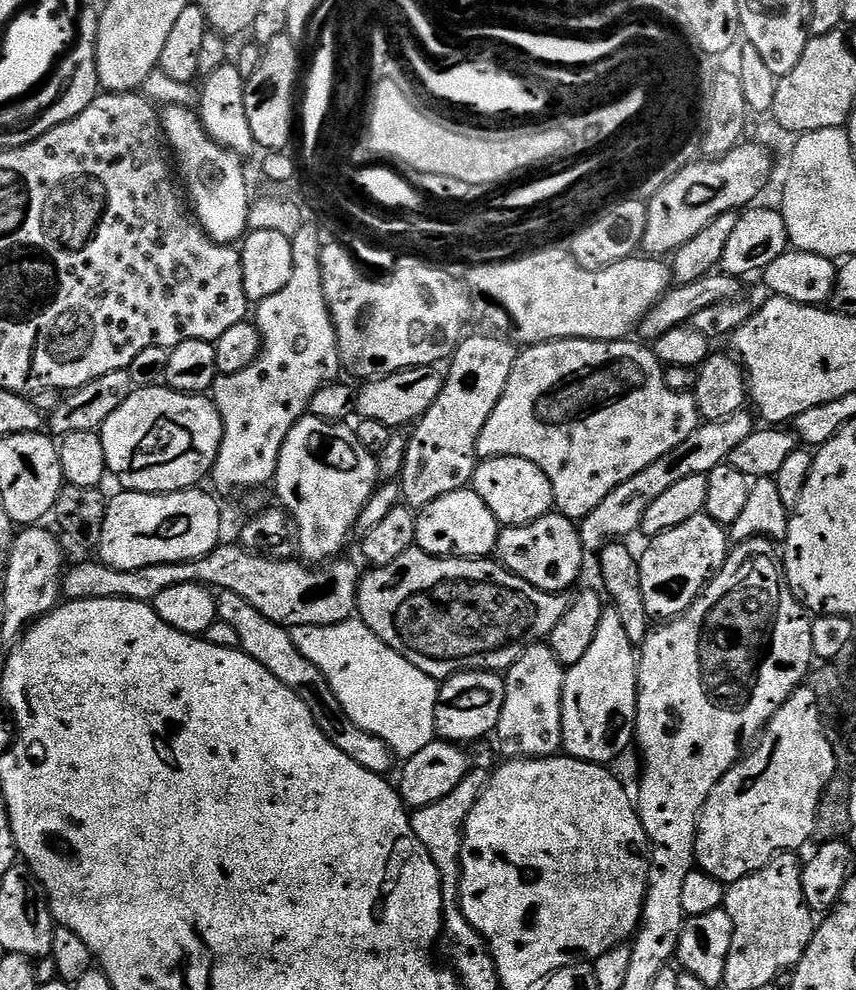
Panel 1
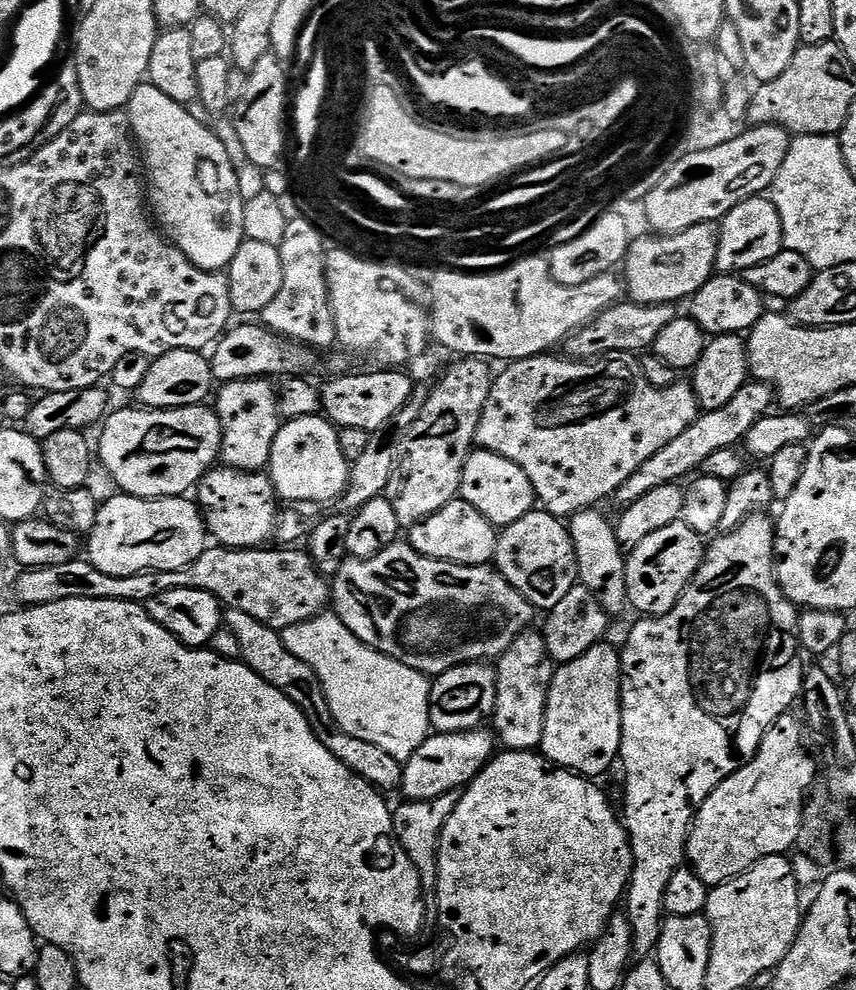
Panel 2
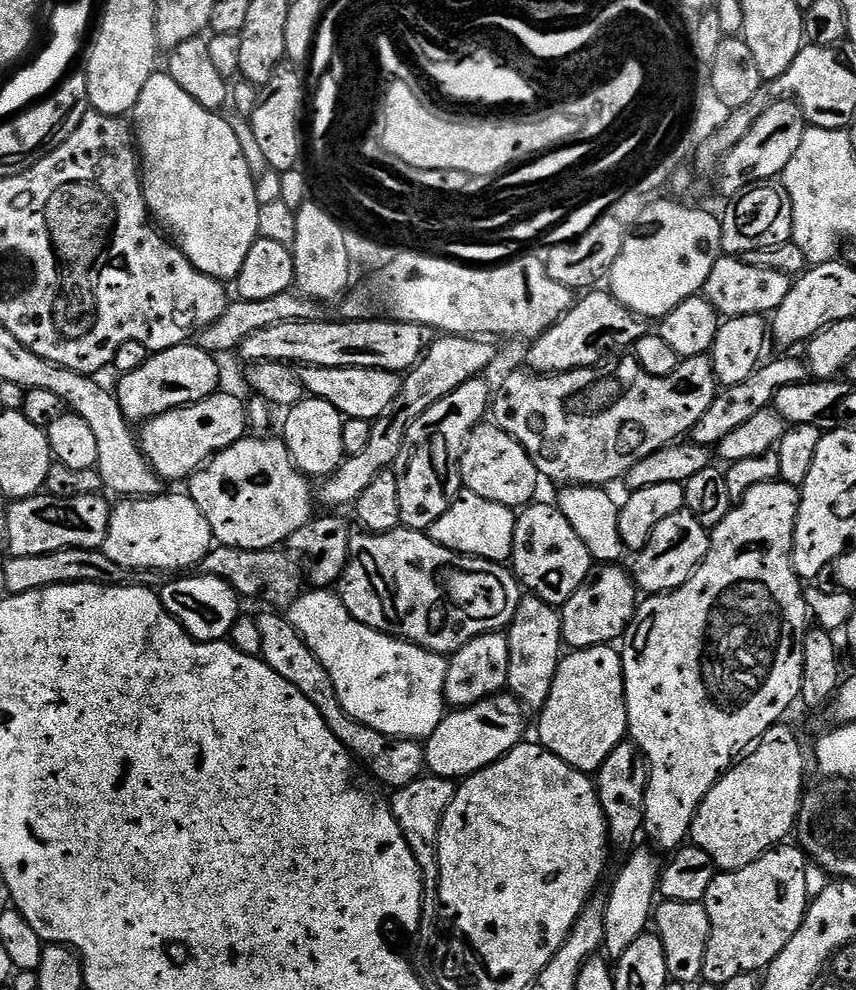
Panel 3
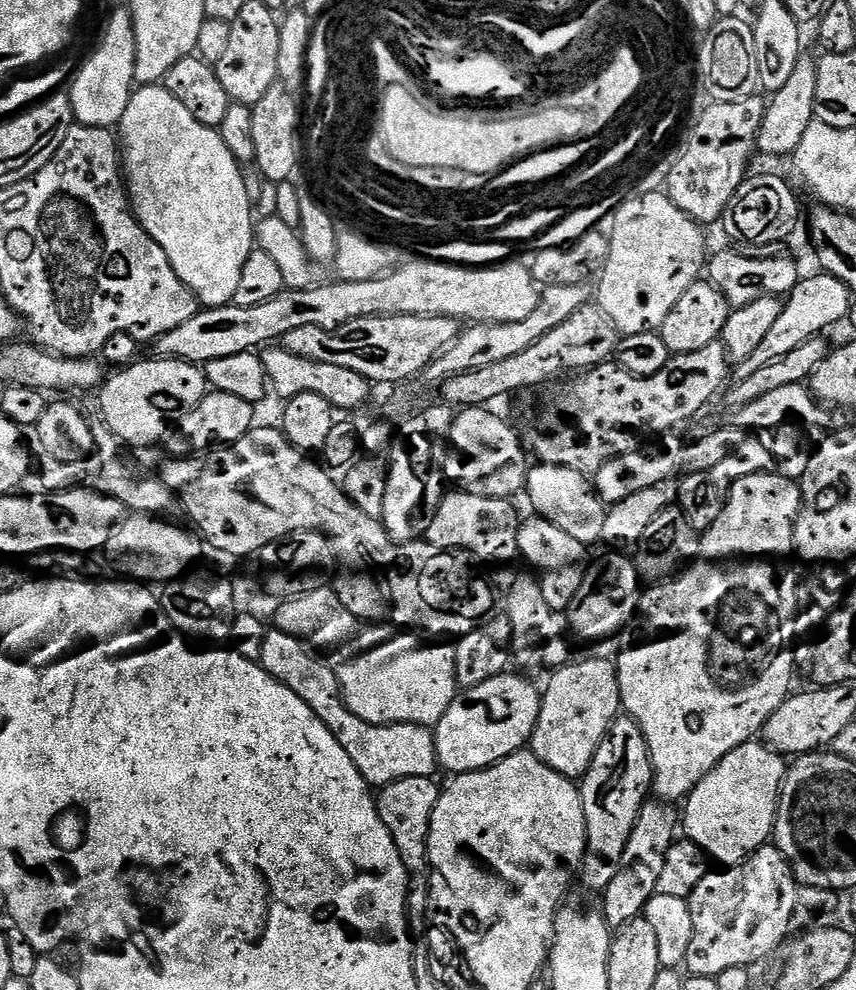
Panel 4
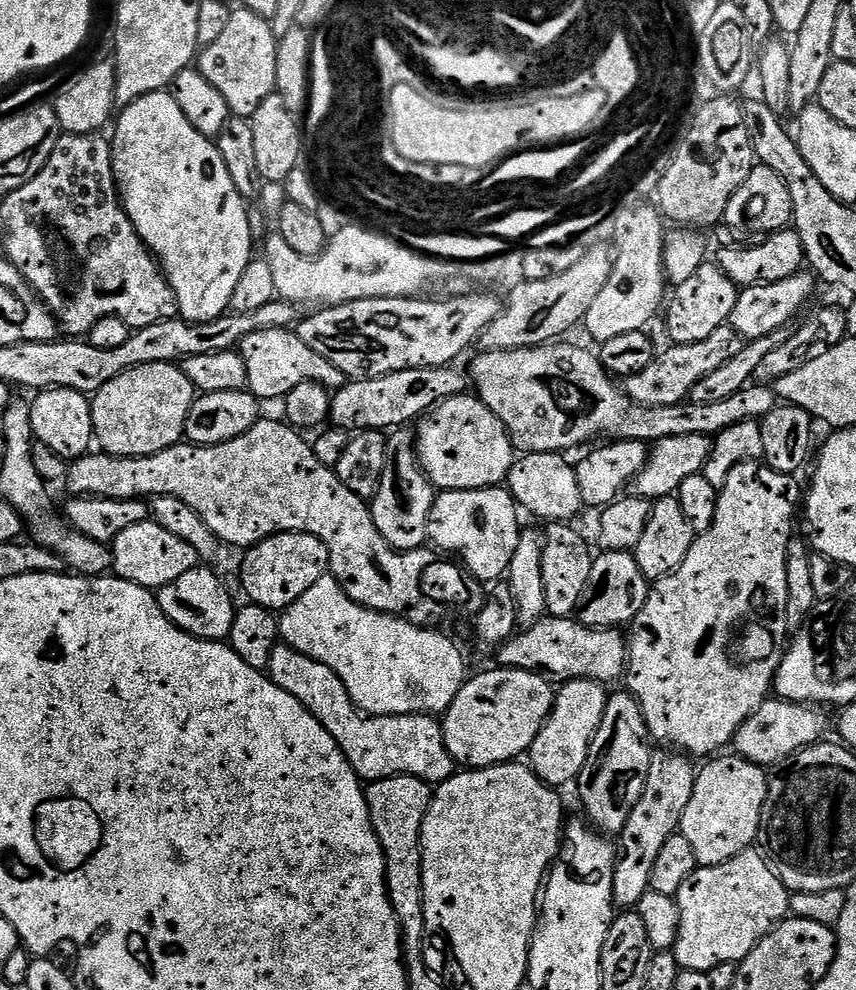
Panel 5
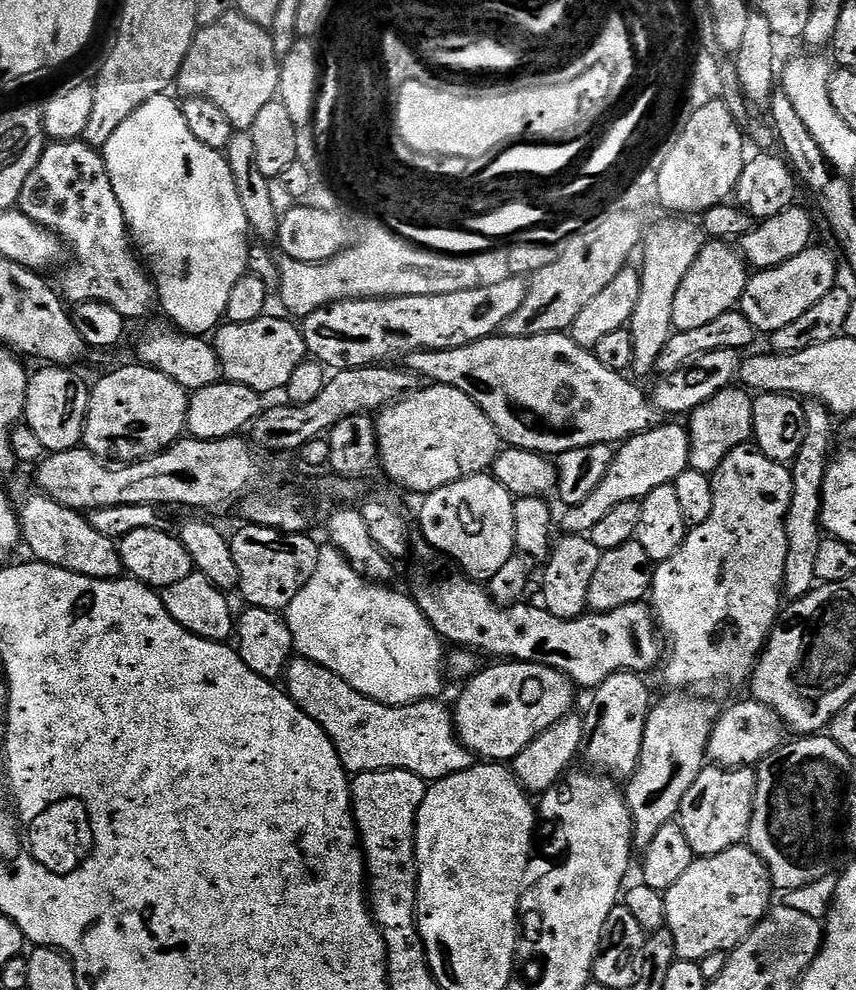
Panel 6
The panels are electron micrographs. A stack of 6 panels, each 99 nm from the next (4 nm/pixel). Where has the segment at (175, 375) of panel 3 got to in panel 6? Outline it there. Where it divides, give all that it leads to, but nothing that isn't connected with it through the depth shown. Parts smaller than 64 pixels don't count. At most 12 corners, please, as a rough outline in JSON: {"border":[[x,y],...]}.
{"border":[[147,364],[91,385],[83,447],[157,456],[185,435],[189,393]]}

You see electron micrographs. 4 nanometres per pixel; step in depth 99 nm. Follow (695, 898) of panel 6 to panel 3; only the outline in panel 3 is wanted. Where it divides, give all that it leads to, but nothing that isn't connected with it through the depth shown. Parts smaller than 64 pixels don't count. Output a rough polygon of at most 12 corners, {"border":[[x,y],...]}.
{"border":[[803,848],[721,871],[708,960],[767,969],[810,903]]}

